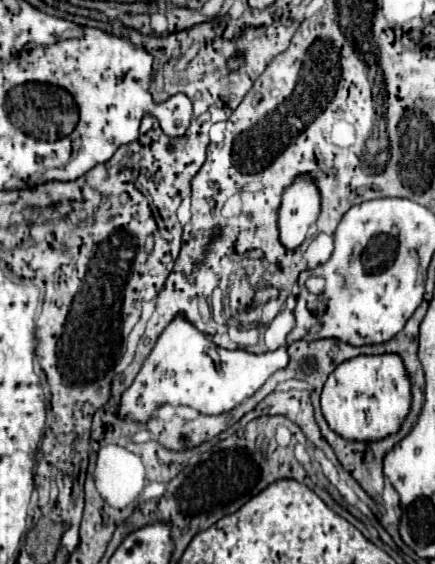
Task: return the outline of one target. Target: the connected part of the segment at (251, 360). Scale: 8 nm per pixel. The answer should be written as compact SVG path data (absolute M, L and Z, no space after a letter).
M178 314L158 336L156 346L152 348L150 356L146 358L142 370L138 372L134 384L122 394L120 402L120 416L146 422L152 412L162 406L162 404L172 404L172 406L190 406L198 410L200 414L222 414L230 412L236 408L240 402L250 398L276 370L284 368L288 364L288 354L286 350L276 350L276 352L266 352L266 354L250 354L246 350L226 350L216 346L204 332L200 332L194 324L190 324L182 314Z

